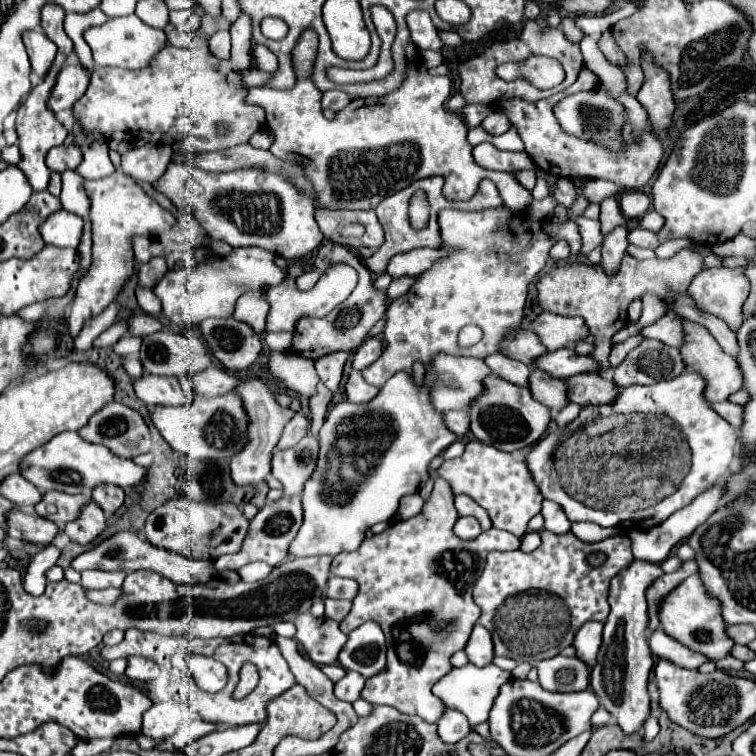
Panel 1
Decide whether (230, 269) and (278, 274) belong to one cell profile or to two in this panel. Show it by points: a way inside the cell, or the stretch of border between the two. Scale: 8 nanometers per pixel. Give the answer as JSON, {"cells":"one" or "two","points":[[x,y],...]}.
{"cells":"one","points":[[230,271]]}

